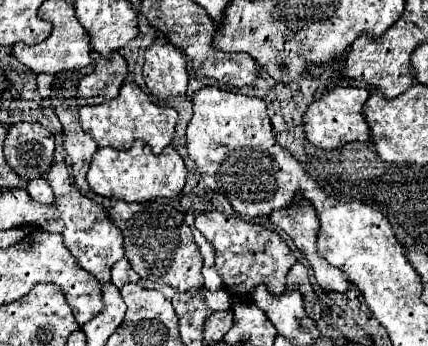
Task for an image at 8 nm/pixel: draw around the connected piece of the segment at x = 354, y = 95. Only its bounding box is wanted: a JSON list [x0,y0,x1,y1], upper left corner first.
[305,86,371,150]

